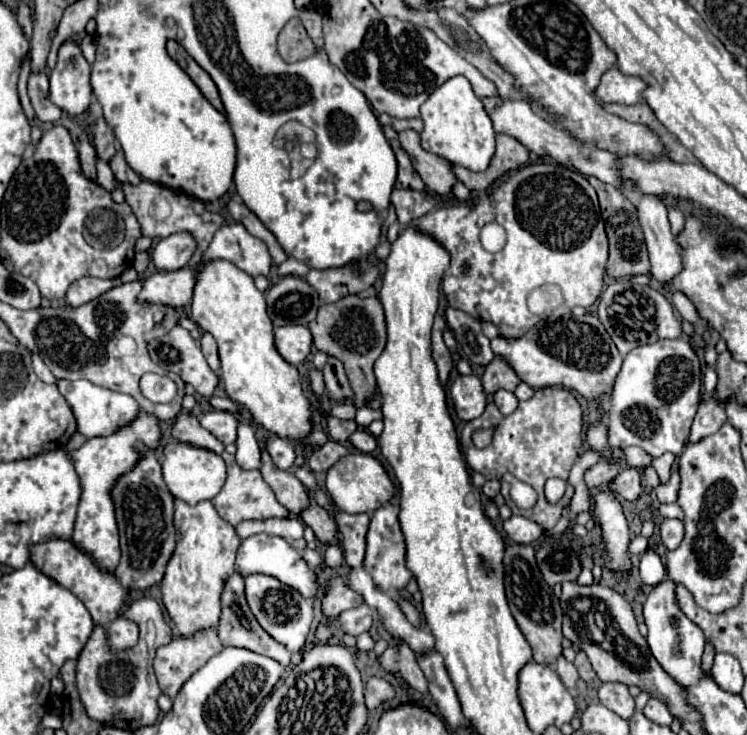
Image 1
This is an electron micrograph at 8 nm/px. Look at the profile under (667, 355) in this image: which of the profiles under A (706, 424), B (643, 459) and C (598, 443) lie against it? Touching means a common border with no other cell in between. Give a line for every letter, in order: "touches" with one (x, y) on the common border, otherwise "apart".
A: touches (693, 420)
B: touches (639, 447)
C: touches (607, 436)

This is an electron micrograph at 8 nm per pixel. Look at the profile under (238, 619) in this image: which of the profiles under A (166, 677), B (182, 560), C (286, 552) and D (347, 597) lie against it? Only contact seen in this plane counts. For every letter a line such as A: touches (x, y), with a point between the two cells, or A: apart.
A: touches (219, 637)
B: touches (220, 598)
C: touches (240, 573)
D: apart

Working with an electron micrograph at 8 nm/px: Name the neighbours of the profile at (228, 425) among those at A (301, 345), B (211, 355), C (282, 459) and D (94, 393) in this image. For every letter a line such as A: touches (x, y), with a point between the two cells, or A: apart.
A: apart
B: apart
C: apart
D: apart

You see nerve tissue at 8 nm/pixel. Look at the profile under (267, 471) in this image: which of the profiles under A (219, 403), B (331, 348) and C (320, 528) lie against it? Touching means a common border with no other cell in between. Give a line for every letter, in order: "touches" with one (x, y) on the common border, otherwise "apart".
A: apart
B: apart
C: touches (306, 507)

